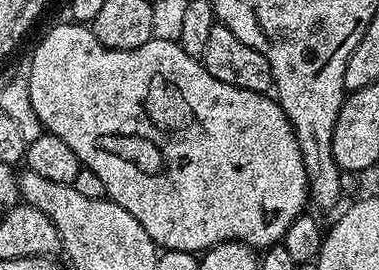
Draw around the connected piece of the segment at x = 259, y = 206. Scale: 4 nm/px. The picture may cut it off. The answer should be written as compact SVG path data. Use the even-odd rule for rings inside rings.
M76 21L68 22L51 28L42 37L41 44L34 49L33 60L29 63L29 75L27 74L29 100L31 109L35 109L38 124L48 134L63 137L64 143L75 149L75 157L79 157L82 167L91 169L91 173L97 174L103 180L106 196L127 209L143 225L143 229L158 248L167 251L204 253L220 243L245 243L254 249L280 244L295 217L299 217L306 210L305 202L308 204L311 198L309 177L305 172L297 134L276 98L260 91L239 89L235 85L227 85L227 81L219 81L219 77L211 77L205 64L200 59L191 58L182 49L180 42L151 38L138 48L120 51L101 44L88 26Z

